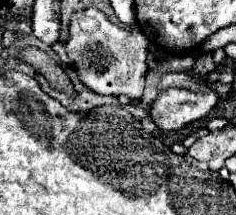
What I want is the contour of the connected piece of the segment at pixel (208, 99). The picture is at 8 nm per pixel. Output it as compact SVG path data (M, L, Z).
M168 89L150 103L148 115L160 131L178 131L206 117L216 103L218 95L214 91L198 95L186 89Z

